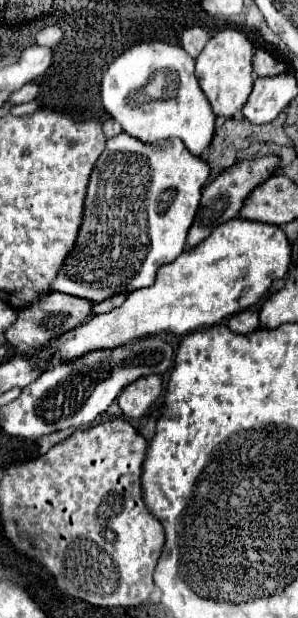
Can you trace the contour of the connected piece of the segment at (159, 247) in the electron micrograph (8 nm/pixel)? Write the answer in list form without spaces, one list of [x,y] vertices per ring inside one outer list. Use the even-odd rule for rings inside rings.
[[[125,133],[107,139],[103,153],[99,155],[91,179],[87,183],[87,201],[83,203],[83,227],[79,227],[79,239],[75,251],[67,255],[63,271],[51,283],[51,291],[81,297],[91,303],[101,303],[113,295],[149,287],[155,281],[155,273],[161,265],[171,263],[185,249],[187,231],[195,219],[201,189],[209,177],[209,165],[191,155],[183,141],[169,139],[163,143],[141,143]]]

